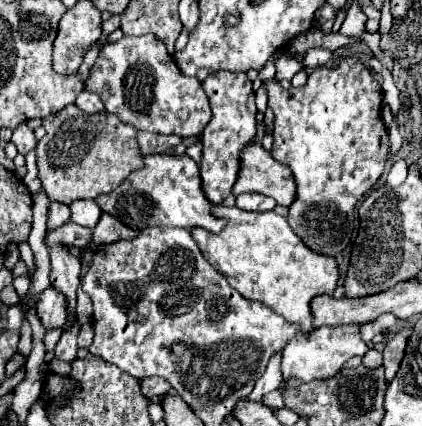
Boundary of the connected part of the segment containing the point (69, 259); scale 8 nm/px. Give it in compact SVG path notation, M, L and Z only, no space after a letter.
M68 246L50 248L50 286L64 294L68 302L68 318L62 330L68 330L76 322L76 290L80 286L80 258Z

